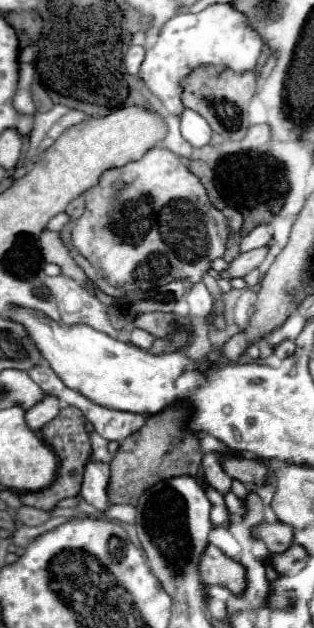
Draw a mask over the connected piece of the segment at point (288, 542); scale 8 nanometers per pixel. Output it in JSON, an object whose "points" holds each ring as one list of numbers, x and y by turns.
{"points":[[260,524,254,534,264,540,268,552,276,554,276,552,286,552,292,546,292,528,288,528,288,524]]}

